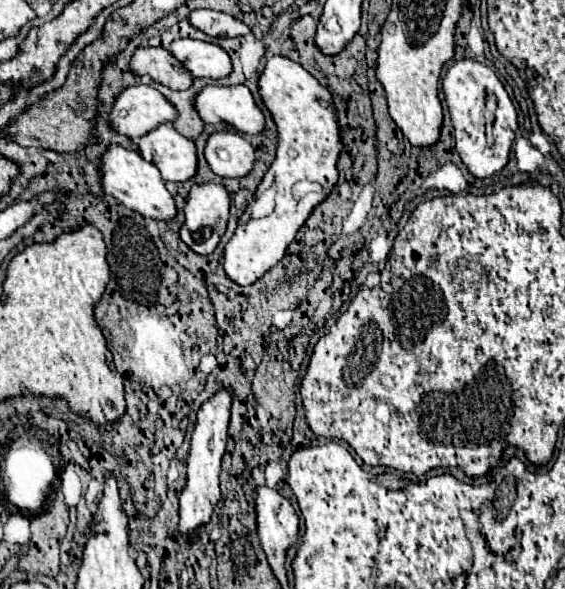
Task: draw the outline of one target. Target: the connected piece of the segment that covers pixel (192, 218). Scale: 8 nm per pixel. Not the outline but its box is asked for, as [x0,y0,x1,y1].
[179,183,229,255]

